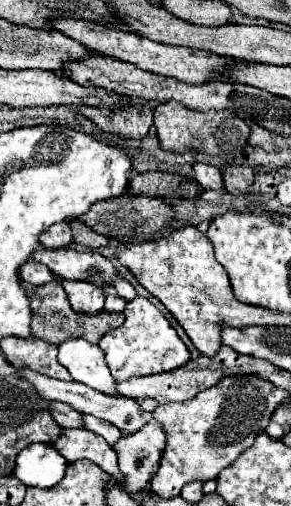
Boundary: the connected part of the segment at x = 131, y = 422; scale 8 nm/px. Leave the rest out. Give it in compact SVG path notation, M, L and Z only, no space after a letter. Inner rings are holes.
M16 367L16 373L30 381L34 385L34 389L38 391L38 395L42 395L44 399L48 401L62 401L62 403L68 403L72 409L78 409L80 413L90 413L94 417L100 417L104 421L110 421L114 423L118 429L122 429L124 433L134 433L138 431L142 425L146 425L150 419L152 419L152 413L142 413L140 405L134 401L134 399L116 399L116 397L108 397L104 393L98 393L96 389L90 389L82 383L76 383L76 381L60 381L60 379L52 379L52 377L46 377L42 373L36 373L28 367Z

